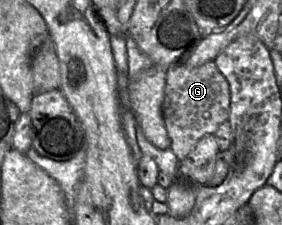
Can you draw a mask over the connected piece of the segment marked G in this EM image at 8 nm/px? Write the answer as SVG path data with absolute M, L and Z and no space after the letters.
M214 61L195 68L179 64L166 70L163 119L171 140L169 148L179 161L186 158L203 137L214 135L218 127L228 120L229 113L229 84Z

